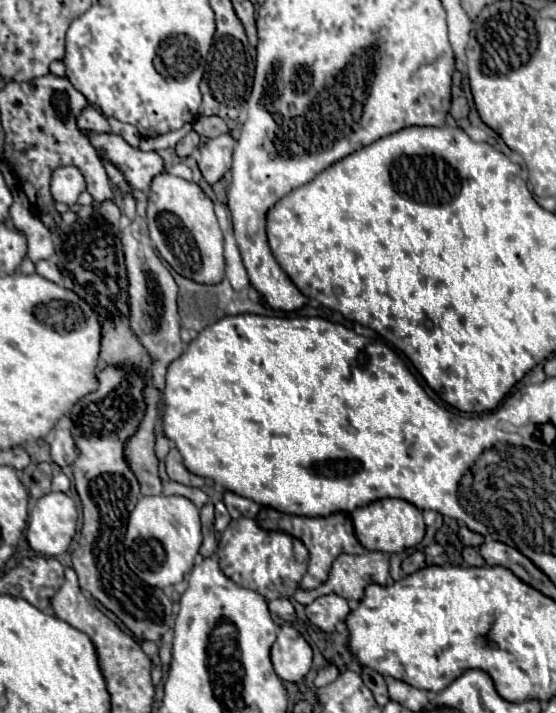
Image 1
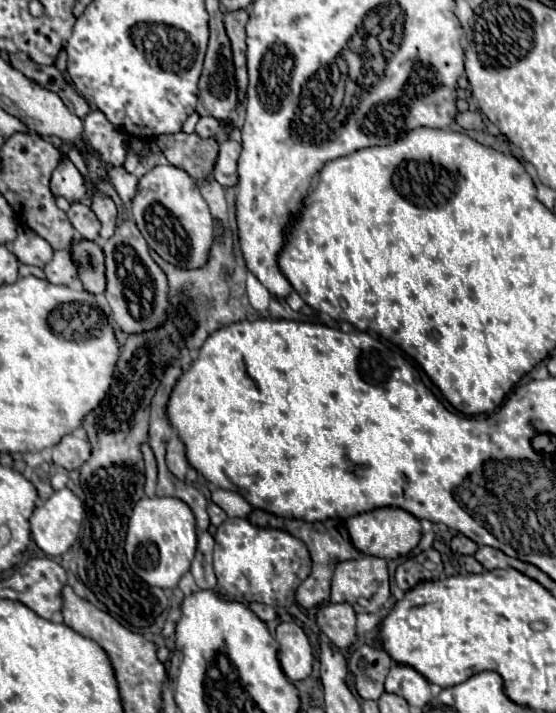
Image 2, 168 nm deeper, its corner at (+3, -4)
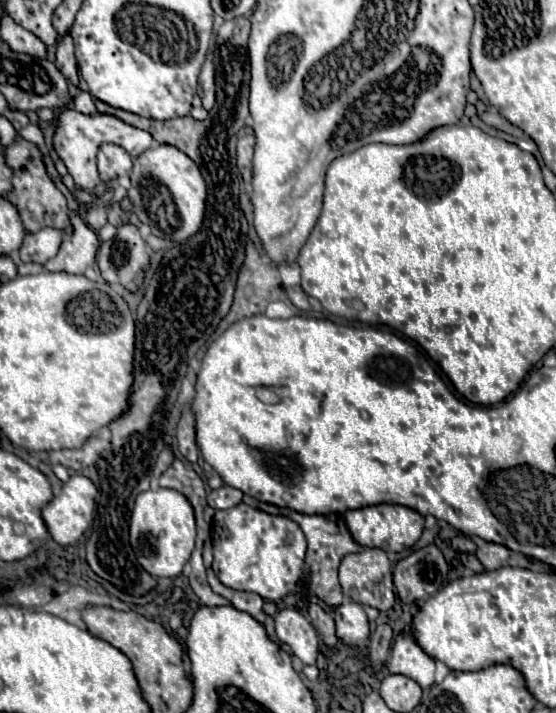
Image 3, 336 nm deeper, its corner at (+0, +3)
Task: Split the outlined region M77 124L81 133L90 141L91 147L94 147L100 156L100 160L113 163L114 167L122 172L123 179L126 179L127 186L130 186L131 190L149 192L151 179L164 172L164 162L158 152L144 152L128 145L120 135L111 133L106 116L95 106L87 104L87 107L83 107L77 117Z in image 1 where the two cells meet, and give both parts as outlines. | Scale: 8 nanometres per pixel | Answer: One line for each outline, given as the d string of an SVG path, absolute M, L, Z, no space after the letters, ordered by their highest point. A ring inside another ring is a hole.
M87 104L87 107L82 108L82 112L79 112L77 124L80 130L95 133L110 132L106 116L104 116L98 108L89 104Z
M81 130L90 141L100 160L113 163L122 172L131 190L150 191L151 179L164 172L164 162L156 151L142 151L132 147L114 133L95 133Z

